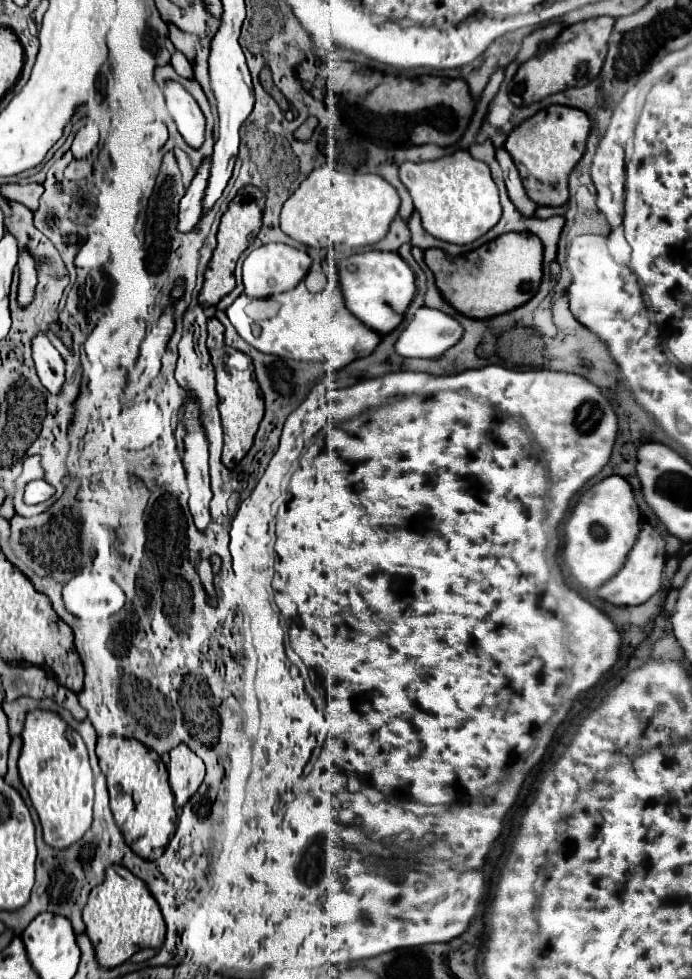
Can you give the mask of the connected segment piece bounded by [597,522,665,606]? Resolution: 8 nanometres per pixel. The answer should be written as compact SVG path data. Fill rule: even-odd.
M647 522L641 526L639 538L633 546L633 550L627 556L627 562L623 564L623 568L607 582L599 588L599 598L613 604L613 606L637 606L647 602L661 584L661 572L663 572L663 564L665 564L665 540L661 538L661 534L649 526Z

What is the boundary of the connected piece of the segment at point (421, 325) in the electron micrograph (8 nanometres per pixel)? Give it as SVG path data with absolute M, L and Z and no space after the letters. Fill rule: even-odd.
M419 308L413 322L403 330L395 352L405 358L437 358L463 336L461 324L441 310Z

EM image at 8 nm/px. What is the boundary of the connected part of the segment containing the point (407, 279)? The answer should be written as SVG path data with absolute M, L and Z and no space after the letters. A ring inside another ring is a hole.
M371 250L341 260L339 282L349 312L379 334L389 334L401 324L403 314L415 296L415 276L397 252Z

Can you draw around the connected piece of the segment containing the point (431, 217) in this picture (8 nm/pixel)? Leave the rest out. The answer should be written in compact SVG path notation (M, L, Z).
M457 150L433 162L405 162L399 168L399 178L409 190L415 210L421 214L425 232L449 244L471 244L501 218L499 192L489 168L473 160L467 150Z

